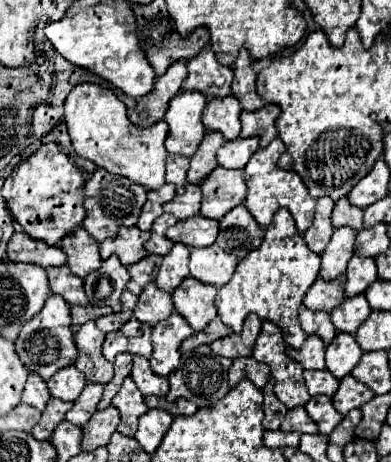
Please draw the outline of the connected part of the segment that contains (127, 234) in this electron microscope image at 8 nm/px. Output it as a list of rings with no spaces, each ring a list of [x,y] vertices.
[[[121,227],[115,237],[109,237],[99,245],[101,259],[109,259],[111,255],[117,255],[123,265],[133,265],[147,255],[147,251],[143,249],[147,239],[149,233],[141,231],[139,227]]]

